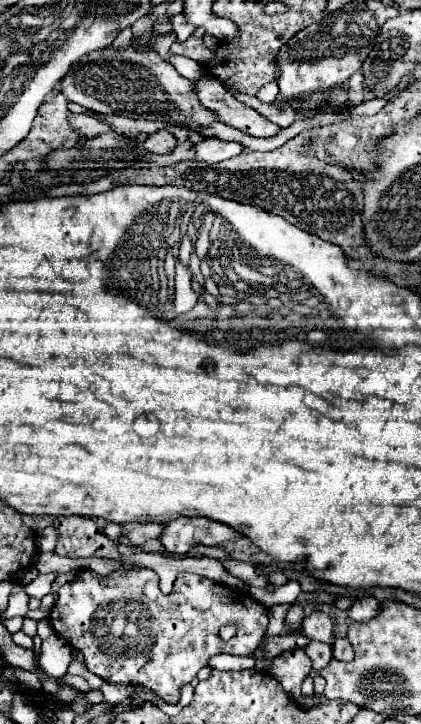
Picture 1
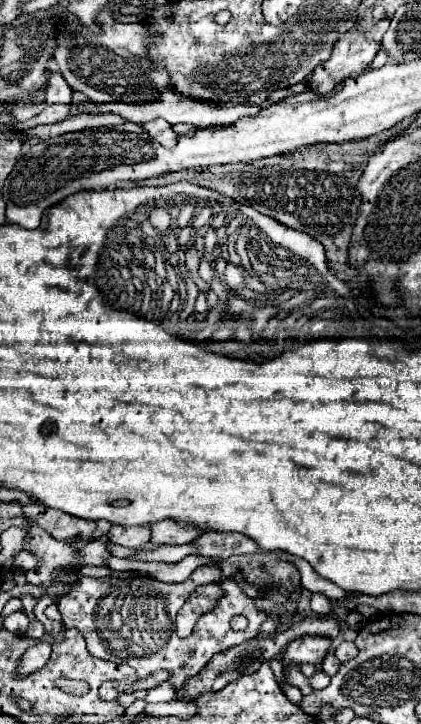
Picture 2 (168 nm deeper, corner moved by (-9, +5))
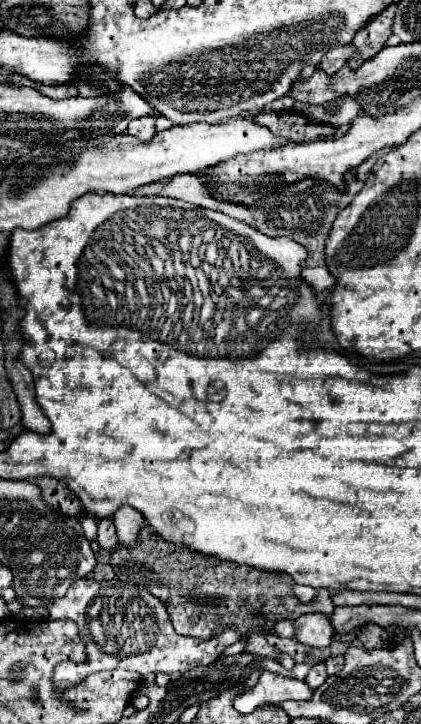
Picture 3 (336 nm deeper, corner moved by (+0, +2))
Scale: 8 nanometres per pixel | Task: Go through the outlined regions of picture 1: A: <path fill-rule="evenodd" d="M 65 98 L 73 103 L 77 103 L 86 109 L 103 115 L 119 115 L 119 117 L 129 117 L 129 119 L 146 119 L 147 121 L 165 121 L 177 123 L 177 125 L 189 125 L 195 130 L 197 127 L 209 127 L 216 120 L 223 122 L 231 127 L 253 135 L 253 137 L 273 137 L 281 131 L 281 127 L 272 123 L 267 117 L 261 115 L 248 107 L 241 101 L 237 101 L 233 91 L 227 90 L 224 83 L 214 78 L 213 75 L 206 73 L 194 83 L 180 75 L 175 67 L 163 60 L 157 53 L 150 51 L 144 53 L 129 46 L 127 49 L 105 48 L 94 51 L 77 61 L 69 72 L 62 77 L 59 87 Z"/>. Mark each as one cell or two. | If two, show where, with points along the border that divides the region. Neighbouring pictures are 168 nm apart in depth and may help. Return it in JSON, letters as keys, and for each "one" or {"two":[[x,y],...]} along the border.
{"A":{"two":[[196,83],[194,93],[197,96],[197,101],[211,111],[218,119]]}}

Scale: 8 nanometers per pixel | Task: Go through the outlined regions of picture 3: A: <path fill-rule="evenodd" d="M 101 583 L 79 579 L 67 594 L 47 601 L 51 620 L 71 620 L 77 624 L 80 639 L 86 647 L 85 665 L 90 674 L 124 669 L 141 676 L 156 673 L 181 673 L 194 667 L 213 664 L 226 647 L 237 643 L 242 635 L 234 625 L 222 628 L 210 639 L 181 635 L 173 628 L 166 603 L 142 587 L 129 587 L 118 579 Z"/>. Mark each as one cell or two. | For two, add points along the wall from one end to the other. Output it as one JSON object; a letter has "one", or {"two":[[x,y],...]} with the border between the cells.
{"A":"one"}

